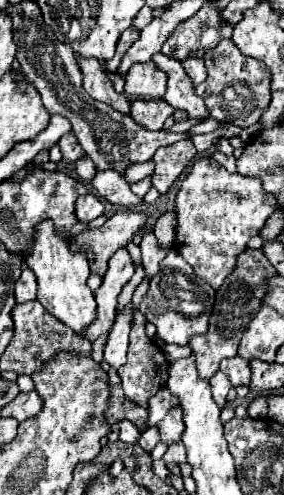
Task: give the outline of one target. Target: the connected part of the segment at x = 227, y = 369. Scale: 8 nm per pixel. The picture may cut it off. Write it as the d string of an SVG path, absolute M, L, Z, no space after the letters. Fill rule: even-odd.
M242 357L224 359L220 363L220 371L228 375L228 379L234 387L250 385L250 365L248 365L248 361L242 361Z

